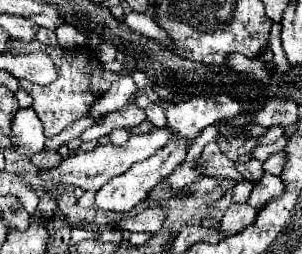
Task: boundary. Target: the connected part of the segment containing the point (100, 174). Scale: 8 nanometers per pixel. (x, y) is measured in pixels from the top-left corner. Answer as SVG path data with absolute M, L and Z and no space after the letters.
M165 125L165 127L157 127L157 129L151 129L149 133L141 133L141 135L131 135L129 141L125 145L97 145L95 149L91 151L79 151L77 155L65 159L61 165L57 165L55 169L45 169L41 171L41 181L49 187L55 187L55 185L73 185L73 187L81 187L85 191L97 191L107 179L119 175L119 173L125 173L133 163L137 161L143 161L151 155L155 155L159 149L163 149L167 145L167 141L171 141L173 137L173 131Z

